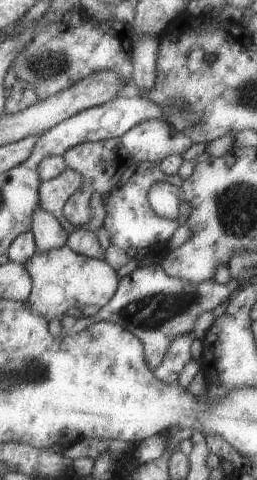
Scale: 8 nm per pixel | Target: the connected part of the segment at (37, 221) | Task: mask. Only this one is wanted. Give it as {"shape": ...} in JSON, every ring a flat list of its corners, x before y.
{"shape":[[37,208,32,217,32,229,39,251,57,249,66,244,68,233,59,220,46,209]]}

